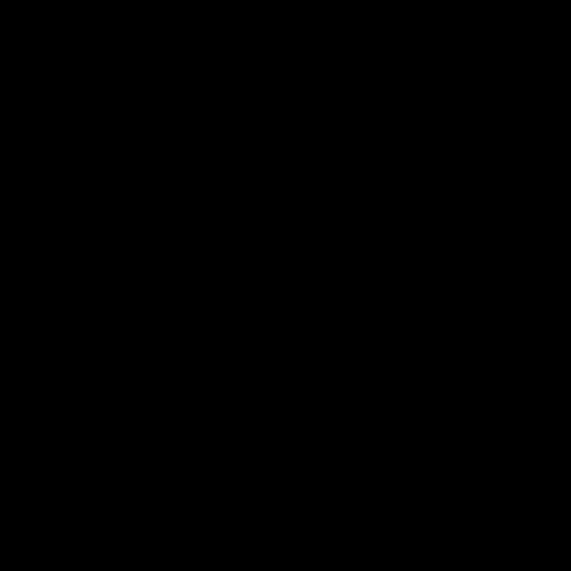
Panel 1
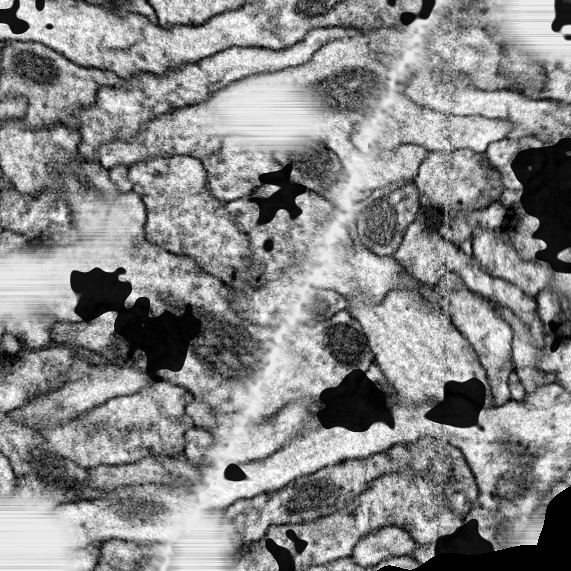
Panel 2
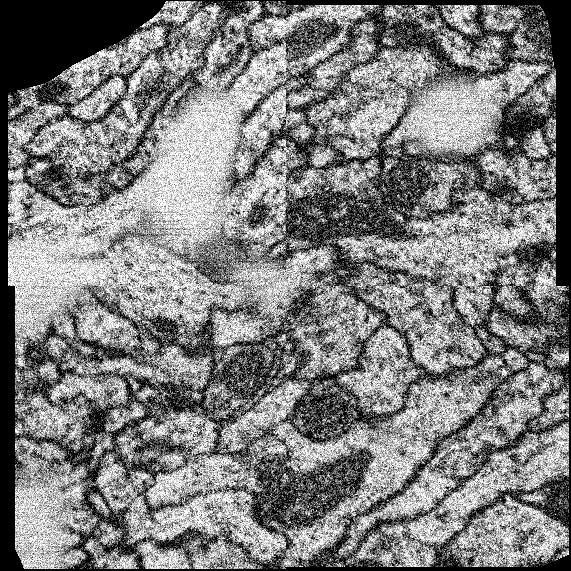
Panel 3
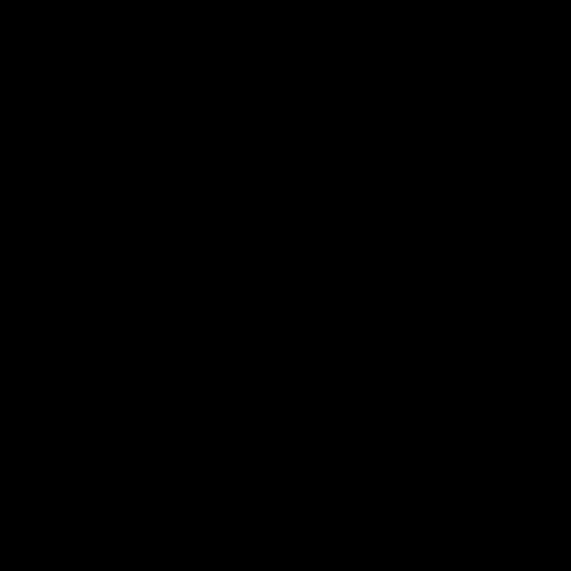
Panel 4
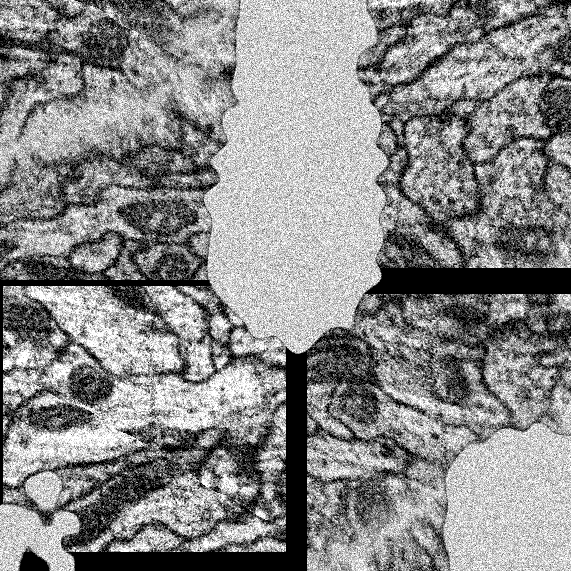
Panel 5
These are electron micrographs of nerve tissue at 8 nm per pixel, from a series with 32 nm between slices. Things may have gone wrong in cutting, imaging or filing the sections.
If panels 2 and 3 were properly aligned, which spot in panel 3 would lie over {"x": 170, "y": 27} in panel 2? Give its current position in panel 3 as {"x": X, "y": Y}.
{"x": 498, "y": 496}

